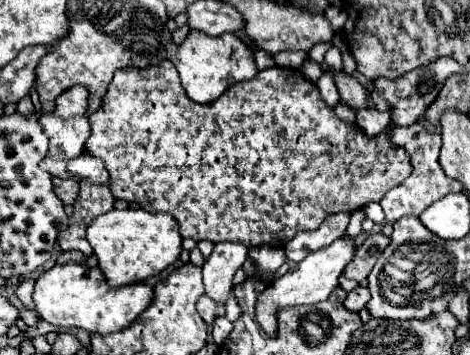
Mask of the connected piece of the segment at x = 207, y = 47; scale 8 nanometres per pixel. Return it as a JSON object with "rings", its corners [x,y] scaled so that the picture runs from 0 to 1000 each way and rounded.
{"rings":[[[404,87],[400,104],[387,115],[387,127],[379,127],[362,172],[383,206],[383,228],[396,268],[417,290],[447,290],[489,245],[489,228],[506,234],[506,228],[540,223],[540,211],[549,206],[540,172],[540,138],[523,127],[515,110],[506,110],[498,93],[443,104],[430,99],[426,87]]]}

